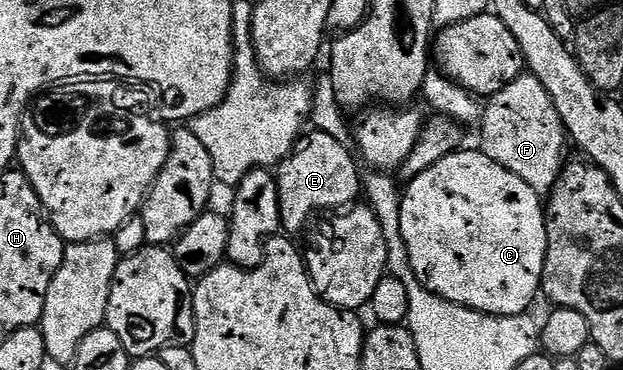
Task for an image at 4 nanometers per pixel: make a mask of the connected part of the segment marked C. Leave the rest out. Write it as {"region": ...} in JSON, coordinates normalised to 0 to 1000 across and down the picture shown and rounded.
{"region":[[[759,400],[759,405],[735,403],[722,422],[703,432],[703,443],[684,454],[684,465],[677,465],[669,481],[660,484],[645,514],[642,603],[645,605],[645,649],[652,649],[652,681],[658,692],[658,724],[668,754],[692,795],[700,795],[706,805],[714,805],[719,816],[766,838],[775,849],[831,854],[833,849],[846,849],[856,835],[852,830],[854,814],[859,811],[860,795],[864,805],[870,784],[867,759],[870,757],[873,705],[876,703],[876,659],[880,657],[876,557],[868,527],[857,508],[851,508],[851,497],[844,497],[844,486],[825,476],[825,465],[819,465],[812,454],[806,454],[806,443],[787,432],[787,422],[780,422],[775,405],[769,400]]]}

